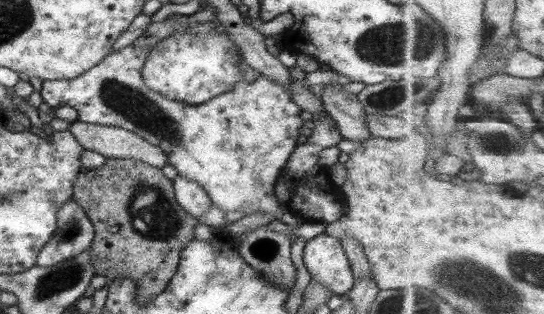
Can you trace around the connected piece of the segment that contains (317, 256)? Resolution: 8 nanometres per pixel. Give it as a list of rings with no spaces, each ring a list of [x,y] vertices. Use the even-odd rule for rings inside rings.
[[[320,234],[309,239],[303,262],[311,277],[335,295],[343,296],[355,284],[355,277],[341,240]]]

